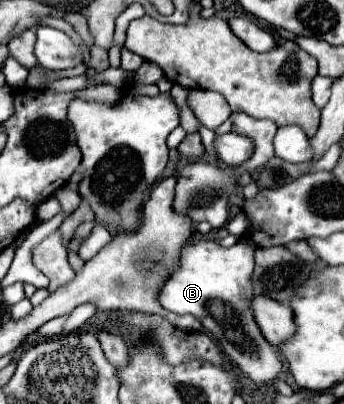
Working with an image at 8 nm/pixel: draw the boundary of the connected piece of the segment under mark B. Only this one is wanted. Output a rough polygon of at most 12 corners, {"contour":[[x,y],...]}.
{"contour":[[181,250],[159,292],[257,384],[283,370],[249,308],[253,250]]}

